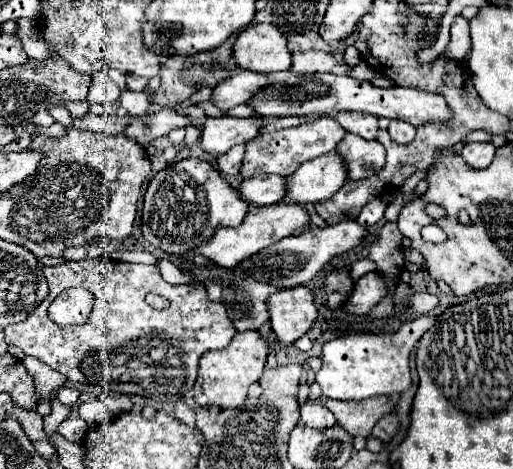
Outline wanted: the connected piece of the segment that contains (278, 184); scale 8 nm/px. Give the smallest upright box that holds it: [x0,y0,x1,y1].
[238,174,284,206]

